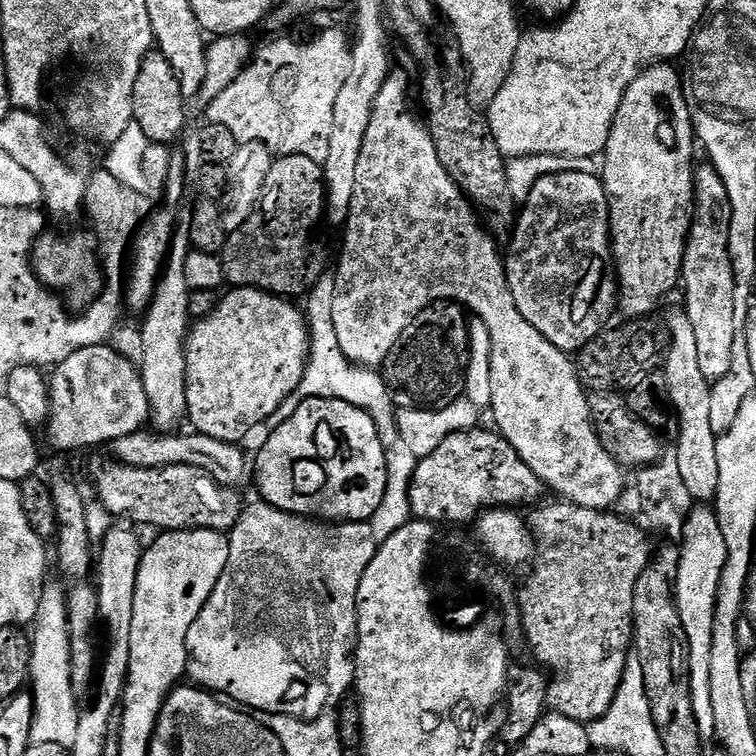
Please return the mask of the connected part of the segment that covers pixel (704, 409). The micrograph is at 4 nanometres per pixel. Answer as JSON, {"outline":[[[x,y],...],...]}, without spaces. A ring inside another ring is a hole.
{"outline":[[[683,311],[672,312],[668,316],[666,331],[670,337],[668,355],[662,365],[662,371],[666,378],[666,386],[670,386],[670,398],[674,398],[674,406],[678,410],[680,419],[680,436],[675,440],[674,447],[678,454],[679,471],[686,488],[696,502],[715,501],[718,490],[718,446],[716,441],[718,434],[714,426],[710,426],[710,394],[712,384],[701,371],[701,364],[698,362],[697,339],[694,338],[694,327],[690,324],[690,318]]]}

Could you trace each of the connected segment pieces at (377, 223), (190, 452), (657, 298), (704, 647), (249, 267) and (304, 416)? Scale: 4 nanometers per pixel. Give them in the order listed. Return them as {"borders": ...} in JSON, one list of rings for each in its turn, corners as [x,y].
{"borders":[[[[396,70],[389,71],[378,98],[374,98],[374,110],[370,114],[370,126],[366,126],[366,138],[362,142],[362,154],[358,158],[358,175],[356,175],[356,181],[354,182],[354,202],[350,202],[350,214],[342,225],[344,245],[340,248],[340,265],[334,270],[336,279],[334,330],[338,333],[338,344],[342,346],[342,352],[346,354],[346,358],[353,364],[376,370],[384,365],[390,350],[394,350],[398,338],[402,338],[402,334],[408,329],[412,319],[422,310],[426,310],[426,306],[430,306],[435,300],[455,300],[456,303],[464,305],[465,309],[475,319],[486,322],[486,330],[490,330],[490,342],[492,343],[492,353],[490,354],[492,407],[490,415],[496,419],[495,431],[504,436],[506,442],[510,442],[510,446],[514,446],[514,450],[518,450],[522,462],[526,462],[526,466],[530,466],[530,470],[534,470],[534,474],[538,474],[538,478],[547,489],[552,491],[553,488],[560,495],[557,497],[561,501],[577,504],[583,508],[611,509],[619,502],[620,495],[626,489],[626,482],[624,482],[626,472],[625,469],[620,467],[620,463],[604,449],[600,441],[600,435],[596,432],[596,427],[592,421],[592,411],[588,405],[589,393],[580,382],[573,357],[569,353],[554,347],[546,337],[538,334],[538,330],[534,330],[534,326],[530,326],[530,322],[526,322],[526,318],[522,318],[522,310],[518,310],[518,306],[514,302],[514,294],[508,285],[505,257],[502,255],[501,249],[500,252],[496,249],[497,241],[482,223],[477,209],[472,207],[471,200],[457,186],[454,178],[450,178],[450,174],[446,174],[446,166],[442,166],[441,160],[438,159],[438,150],[434,150],[434,138],[428,132],[427,123],[421,119],[418,112],[417,116],[415,110],[412,109],[411,102],[408,101],[407,74],[396,72]]],[[[141,430],[113,440],[110,451],[121,464],[129,464],[135,468],[165,468],[166,466],[194,466],[198,470],[206,470],[214,479],[225,486],[240,486],[244,475],[249,475],[250,460],[244,457],[240,444],[218,442],[218,438],[203,436],[201,432],[189,431],[189,436],[181,434],[153,434]]],[[[657,62],[645,67],[630,82],[626,94],[622,98],[622,106],[618,106],[618,114],[612,123],[612,129],[608,135],[608,141],[602,153],[602,179],[604,181],[604,193],[608,195],[608,223],[612,233],[612,258],[616,266],[616,278],[618,281],[618,308],[628,318],[648,318],[652,311],[671,294],[677,291],[682,280],[684,270],[684,248],[688,245],[688,232],[692,229],[694,215],[694,163],[692,164],[692,144],[694,145],[694,133],[692,130],[692,112],[688,109],[688,97],[686,84],[680,81],[680,76],[671,68],[671,63]]],[[[693,507],[685,522],[679,550],[680,565],[676,571],[676,605],[688,639],[690,690],[694,702],[694,718],[698,722],[700,736],[708,742],[716,735],[714,706],[710,704],[710,660],[714,646],[716,599],[722,572],[728,561],[726,538],[722,538],[722,526],[718,526],[718,518],[711,507]]],[[[280,156],[273,159],[259,204],[245,224],[228,233],[228,240],[224,243],[222,261],[225,281],[229,285],[232,283],[233,289],[257,288],[285,298],[303,297],[318,276],[318,272],[312,269],[312,231],[319,226],[320,220],[322,224],[325,216],[326,185],[321,164],[305,156]]],[[[327,394],[323,396],[310,396],[307,400],[302,400],[299,406],[291,414],[283,417],[285,420],[273,430],[268,436],[268,441],[260,448],[256,460],[254,456],[254,476],[256,472],[256,488],[260,491],[259,499],[265,504],[274,506],[283,512],[295,512],[298,516],[309,518],[319,518],[324,522],[368,522],[373,514],[382,506],[382,498],[386,494],[386,454],[382,446],[382,438],[378,434],[378,426],[374,426],[374,418],[366,414],[358,406],[350,402],[342,402]]]]}

